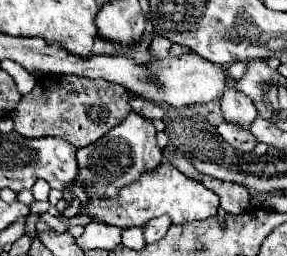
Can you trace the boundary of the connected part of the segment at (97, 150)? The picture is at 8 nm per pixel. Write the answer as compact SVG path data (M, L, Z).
M131 113L121 125L113 127L97 143L91 143L89 147L77 149L79 173L75 177L75 183L83 185L85 193L91 199L117 197L121 187L137 181L145 171L153 171L161 165L163 157L161 157L161 151L157 147L155 133L157 131L149 119Z

